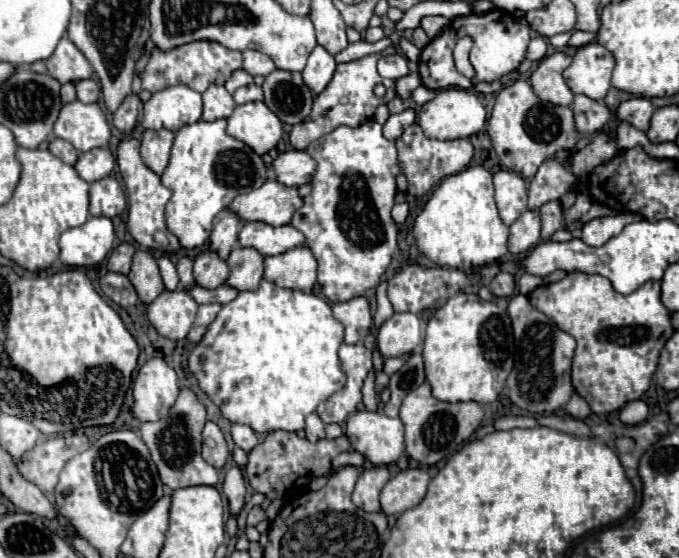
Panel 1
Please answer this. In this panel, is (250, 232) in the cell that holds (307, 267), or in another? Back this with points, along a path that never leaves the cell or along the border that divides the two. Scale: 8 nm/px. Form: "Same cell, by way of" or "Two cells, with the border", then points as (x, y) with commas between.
Two cells, with the border (264, 257), (280, 255), (281, 253), (285, 253), (285, 251), (290, 251), (291, 249), (295, 249), (295, 247), (302, 247), (303, 245), (305, 245)

